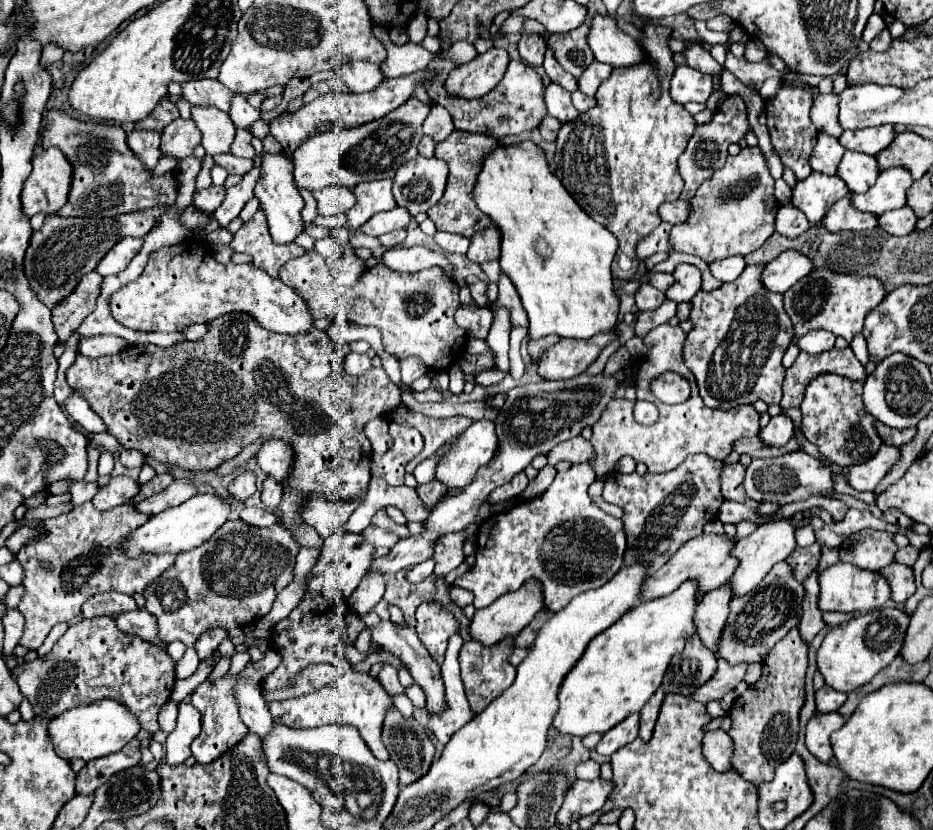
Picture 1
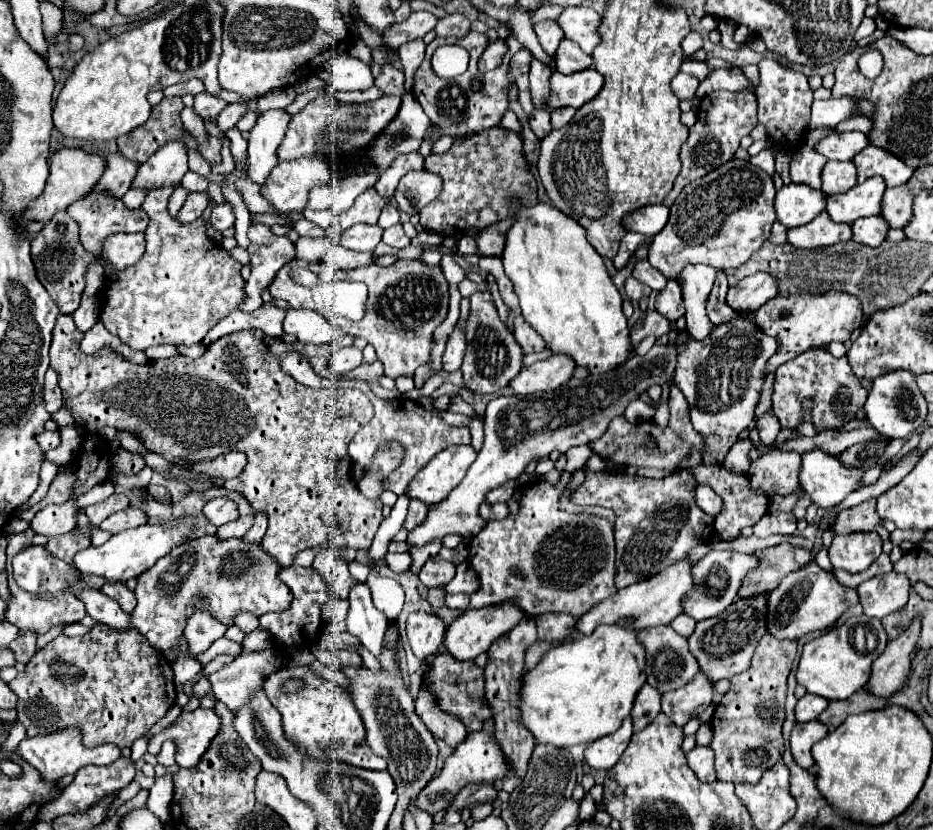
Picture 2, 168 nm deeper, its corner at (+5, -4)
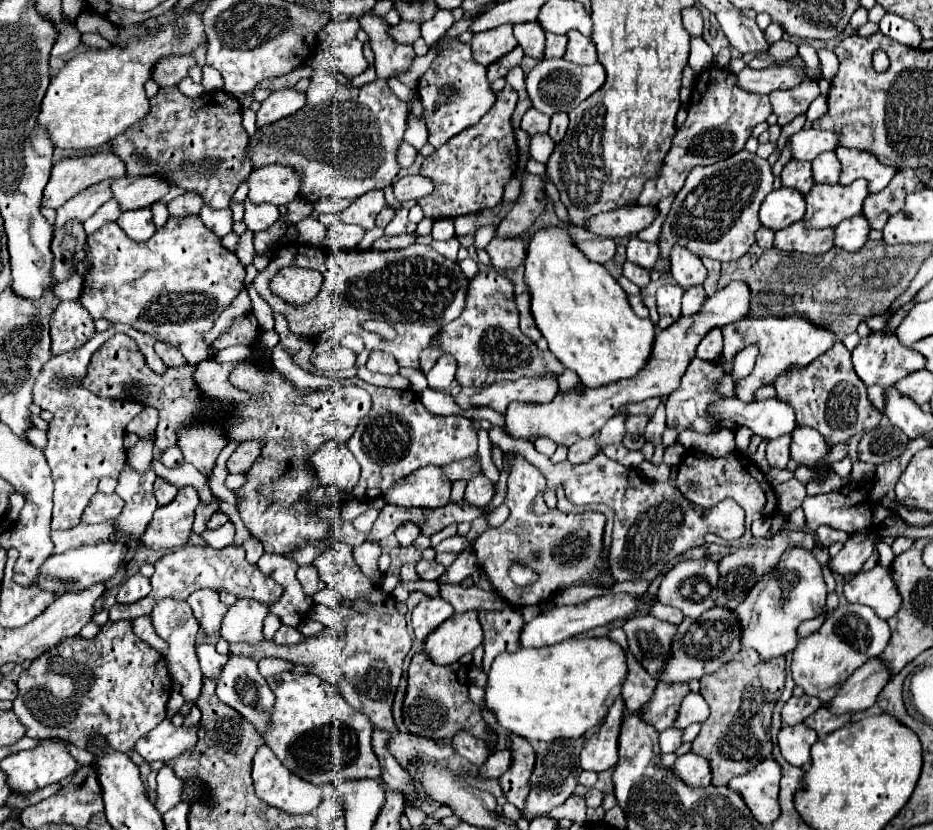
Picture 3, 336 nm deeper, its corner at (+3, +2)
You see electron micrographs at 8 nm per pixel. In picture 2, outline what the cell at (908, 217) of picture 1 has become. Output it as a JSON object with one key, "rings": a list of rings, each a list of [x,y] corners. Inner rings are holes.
{"rings":[[[881,216],[875,218],[859,218],[851,224],[853,236],[851,240],[857,244],[865,244],[865,246],[879,246],[885,240],[887,234],[887,222],[883,222]]]}

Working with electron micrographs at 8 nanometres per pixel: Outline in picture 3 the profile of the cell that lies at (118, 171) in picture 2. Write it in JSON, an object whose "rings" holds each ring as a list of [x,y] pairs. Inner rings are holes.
{"rings":[[[103,180],[101,184],[95,184],[93,188],[87,188],[85,192],[73,196],[73,200],[67,200],[61,208],[57,208],[55,226],[63,226],[71,218],[79,222],[91,218],[107,200],[113,198],[113,192],[109,192],[109,184],[113,184],[113,180]]]}

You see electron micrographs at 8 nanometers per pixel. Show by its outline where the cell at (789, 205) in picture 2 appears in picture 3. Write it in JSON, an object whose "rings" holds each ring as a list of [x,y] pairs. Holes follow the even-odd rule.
{"rings":[[[793,188],[773,190],[761,204],[759,220],[771,230],[787,228],[805,216],[805,194],[793,192]]]}

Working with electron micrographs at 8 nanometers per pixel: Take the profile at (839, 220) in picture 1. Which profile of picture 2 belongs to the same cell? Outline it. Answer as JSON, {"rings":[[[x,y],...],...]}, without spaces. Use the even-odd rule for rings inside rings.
{"rings":[[[825,212],[815,216],[809,224],[791,228],[787,232],[787,242],[795,248],[811,250],[811,248],[827,248],[837,242],[847,242],[851,238],[851,226],[835,224],[827,218]]]}

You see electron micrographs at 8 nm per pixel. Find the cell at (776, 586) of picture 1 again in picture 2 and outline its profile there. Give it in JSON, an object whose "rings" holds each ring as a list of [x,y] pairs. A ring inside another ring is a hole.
{"rings":[[[759,594],[755,598],[735,600],[719,616],[697,622],[695,630],[687,638],[689,652],[695,656],[699,670],[707,678],[711,678],[711,682],[717,682],[721,678],[731,678],[749,668],[753,652],[755,652],[761,636],[767,632],[767,626],[763,626],[763,618],[767,618],[765,598],[767,598],[765,594]]]}

